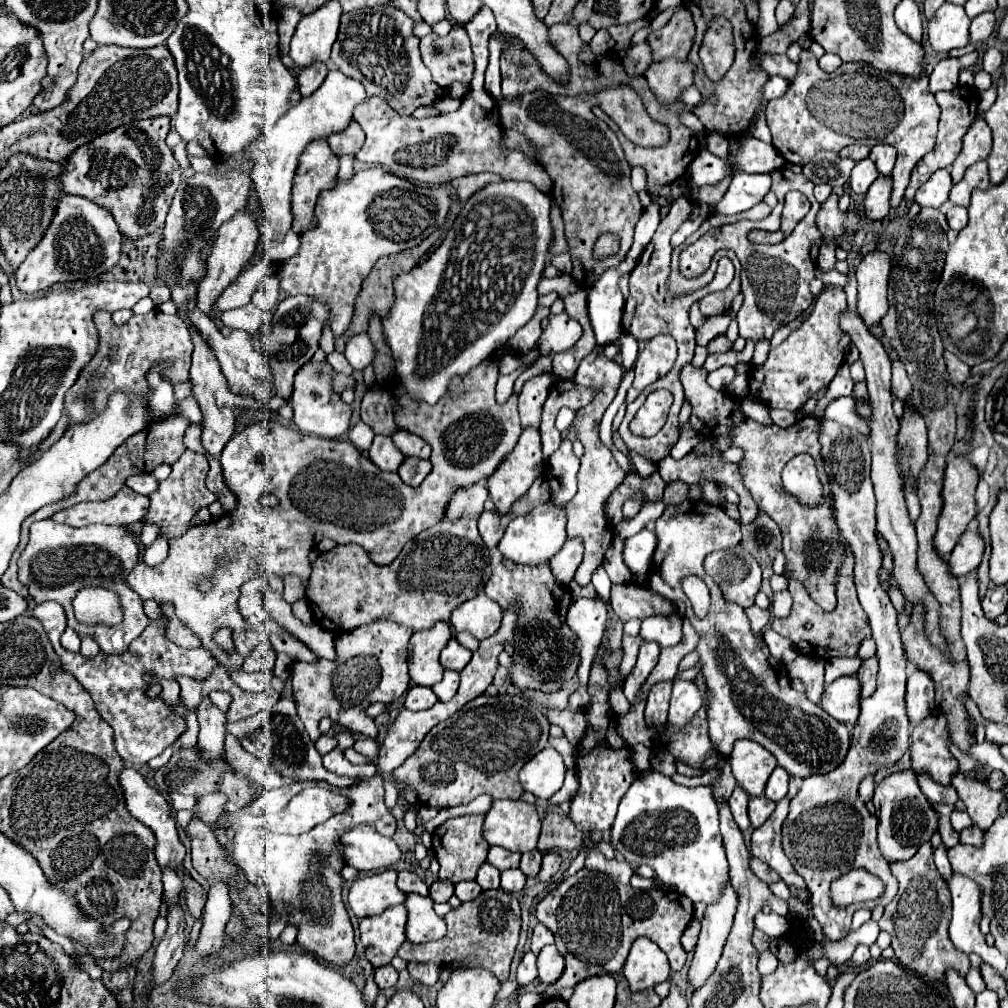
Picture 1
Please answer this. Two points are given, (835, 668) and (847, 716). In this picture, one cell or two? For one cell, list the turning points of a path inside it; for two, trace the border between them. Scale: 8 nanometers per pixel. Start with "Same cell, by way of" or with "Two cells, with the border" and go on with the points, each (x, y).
Two cells, with the border (825, 686), (828, 686), (830, 683), (833, 683), (836, 679), (838, 679), (838, 677), (843, 677), (845, 674), (857, 674)

